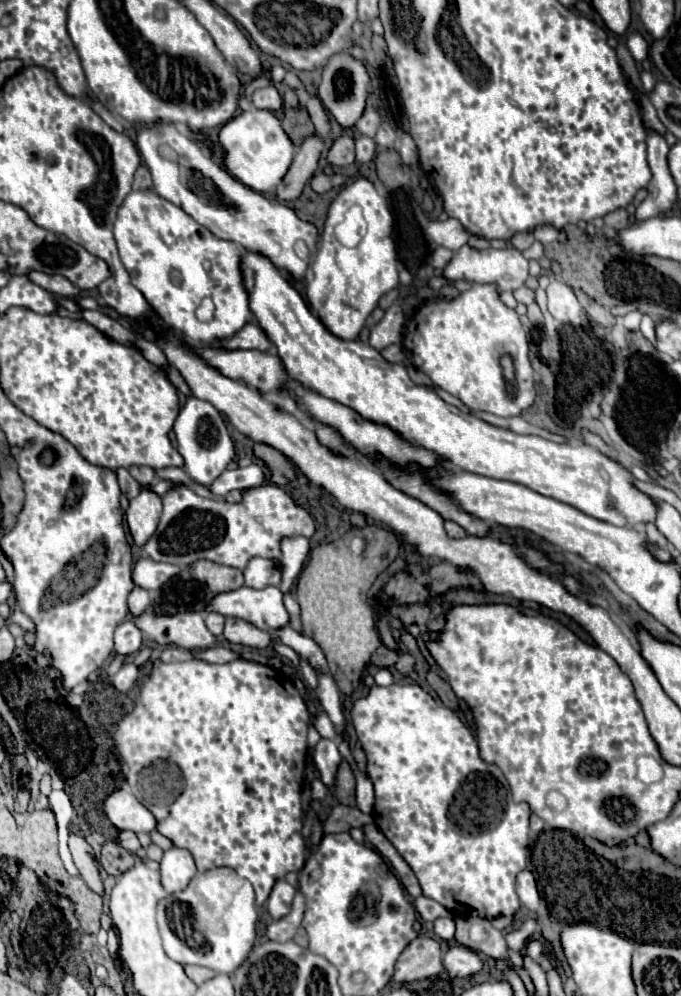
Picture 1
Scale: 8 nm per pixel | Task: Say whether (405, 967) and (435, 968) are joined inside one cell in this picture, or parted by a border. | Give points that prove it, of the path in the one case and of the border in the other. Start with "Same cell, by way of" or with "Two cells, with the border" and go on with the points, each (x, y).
Same cell, by way of (420, 970)

